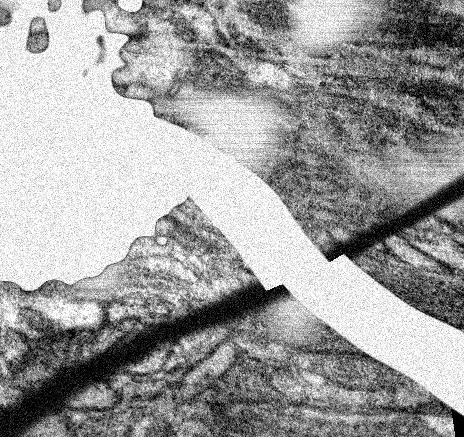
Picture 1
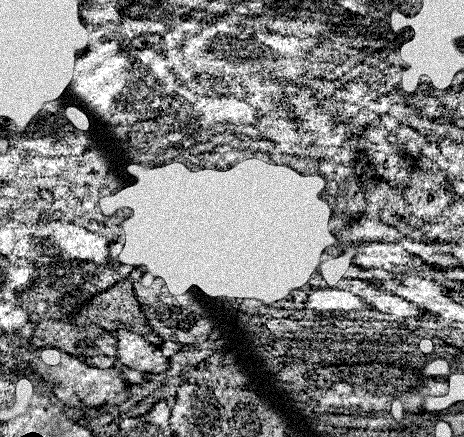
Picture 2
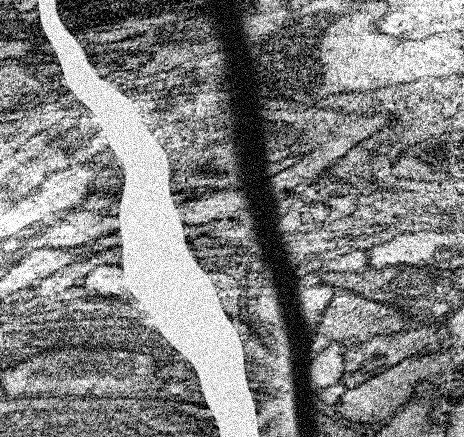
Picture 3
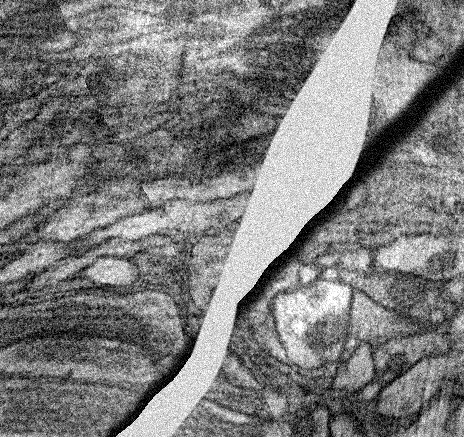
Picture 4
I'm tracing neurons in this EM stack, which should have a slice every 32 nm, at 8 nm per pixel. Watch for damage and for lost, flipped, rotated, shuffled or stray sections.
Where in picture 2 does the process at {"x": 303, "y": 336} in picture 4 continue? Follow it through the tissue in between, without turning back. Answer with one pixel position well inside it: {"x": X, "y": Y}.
{"x": 182, "y": 312}

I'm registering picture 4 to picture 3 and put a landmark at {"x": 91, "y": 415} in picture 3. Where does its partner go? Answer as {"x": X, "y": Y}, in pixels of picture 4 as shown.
{"x": 65, "y": 398}

